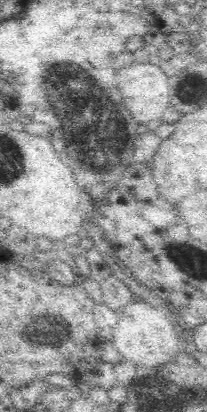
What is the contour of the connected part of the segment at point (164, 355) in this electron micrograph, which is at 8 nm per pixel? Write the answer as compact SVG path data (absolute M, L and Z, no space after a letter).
M132 301L120 312L120 322L114 330L114 346L120 350L120 354L126 360L132 360L134 364L144 364L149 367L159 367L167 362L174 361L177 355L183 351L182 340L172 325L169 312L155 303Z

